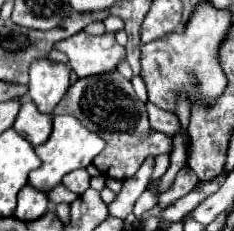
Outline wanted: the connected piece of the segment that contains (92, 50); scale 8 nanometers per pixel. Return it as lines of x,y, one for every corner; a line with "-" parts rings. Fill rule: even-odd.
80,31
64,41
58,41
56,49
68,55
70,67
78,77
112,73
126,57
124,47
116,43
114,33
94,37
86,31

